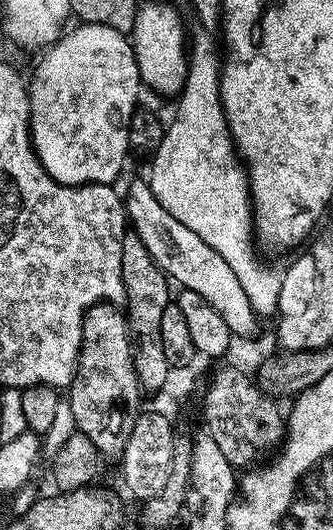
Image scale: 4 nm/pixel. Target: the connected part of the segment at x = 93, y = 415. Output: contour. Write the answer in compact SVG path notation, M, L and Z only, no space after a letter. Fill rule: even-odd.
M99 302L87 309L83 318L79 367L69 387L69 401L76 431L89 436L104 459L122 459L133 424L141 413L141 387L134 371L131 344L126 313L118 305Z

